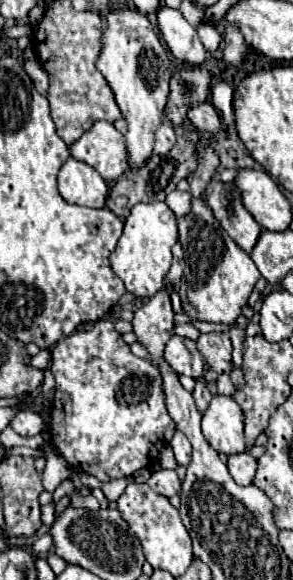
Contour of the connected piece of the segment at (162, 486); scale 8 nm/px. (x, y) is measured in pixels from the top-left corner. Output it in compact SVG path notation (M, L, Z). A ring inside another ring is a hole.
M169 469L155 471L155 473L149 477L147 485L149 485L155 493L159 493L159 495L163 495L163 497L169 497L169 499L181 491L181 479L177 477L175 471L169 471Z

